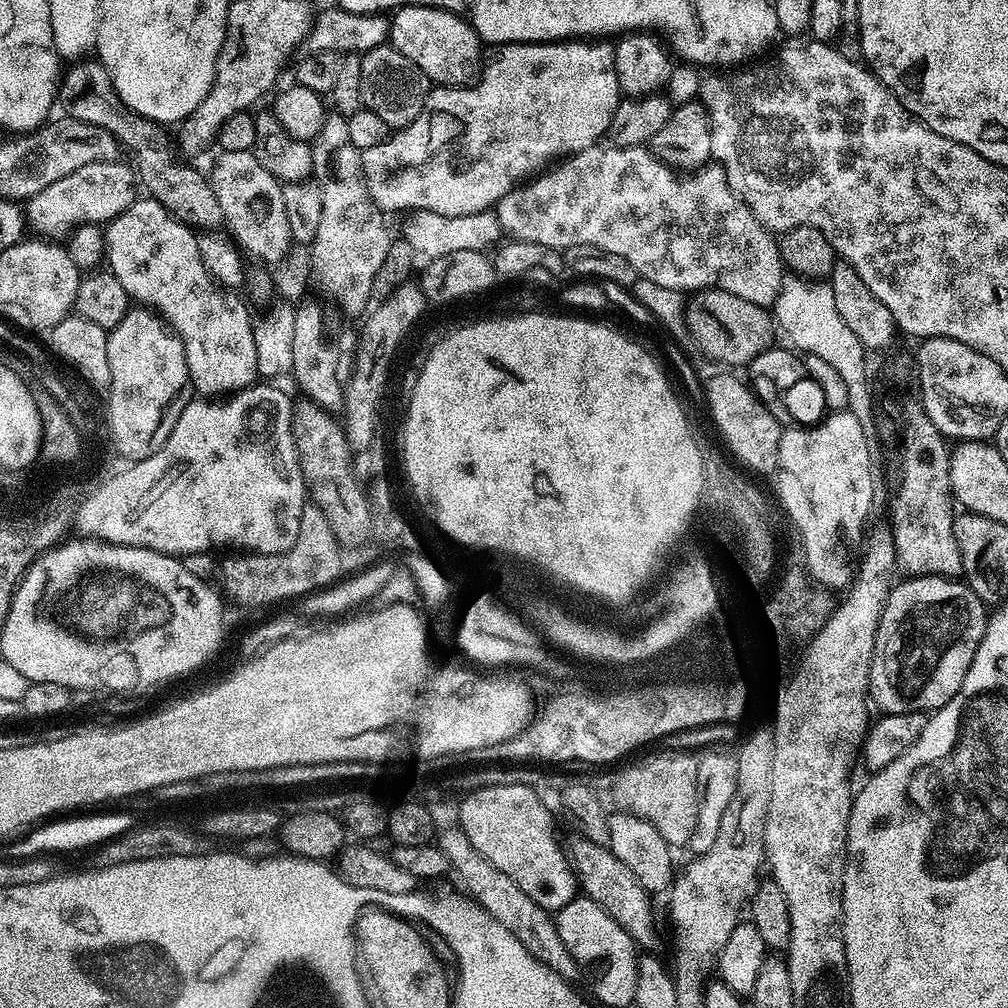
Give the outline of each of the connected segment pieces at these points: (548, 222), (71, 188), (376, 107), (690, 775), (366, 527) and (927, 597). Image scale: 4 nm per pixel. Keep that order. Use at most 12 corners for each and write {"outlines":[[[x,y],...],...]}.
{"outlines":[[[576,152],[503,196],[512,240],[594,246],[763,308],[777,237],[715,162]],[[120,160],[64,175],[24,206],[35,235],[62,240],[128,209],[138,178]],[[385,42],[360,56],[360,99],[389,129],[424,111],[428,75]],[[664,752],[628,768],[621,813],[687,845],[698,818],[697,757]],[[292,410],[306,496],[339,545],[374,532],[339,419]],[[897,583],[868,691],[932,714],[962,686],[990,612],[967,583]]]}

